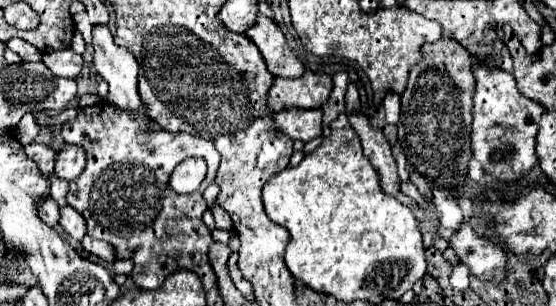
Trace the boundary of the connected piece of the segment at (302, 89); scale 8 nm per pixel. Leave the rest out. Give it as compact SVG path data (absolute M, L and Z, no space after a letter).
M307 71L299 79L277 77L269 91L269 109L285 111L289 107L317 109L321 107L333 89L333 81L325 73Z

